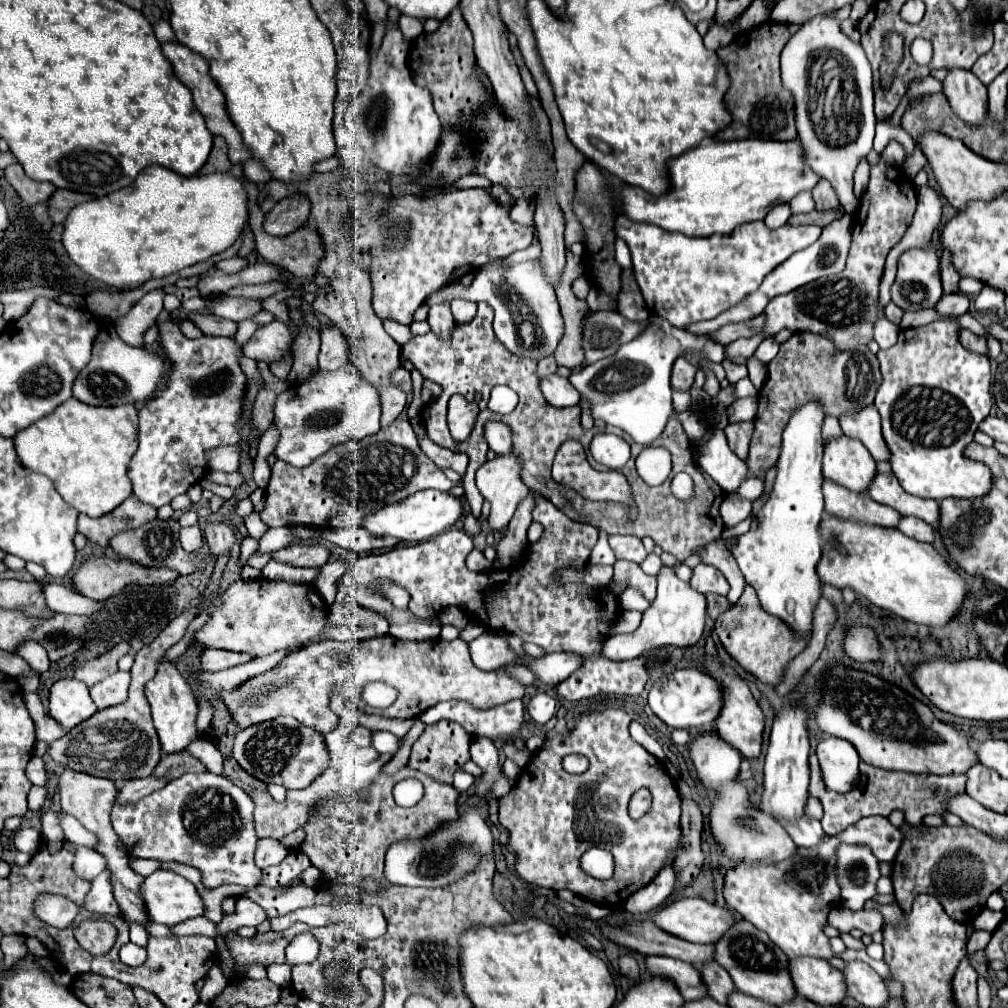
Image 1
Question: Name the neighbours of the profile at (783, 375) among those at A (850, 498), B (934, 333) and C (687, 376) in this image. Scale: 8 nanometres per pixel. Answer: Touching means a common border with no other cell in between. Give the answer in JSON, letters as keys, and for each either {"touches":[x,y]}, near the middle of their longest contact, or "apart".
{"A":"apart","B":{"touches":[880,374]},"C":"apart"}

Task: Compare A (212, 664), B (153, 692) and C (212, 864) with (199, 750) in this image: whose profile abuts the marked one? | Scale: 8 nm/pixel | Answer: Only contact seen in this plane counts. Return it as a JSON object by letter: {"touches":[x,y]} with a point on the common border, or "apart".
{"A":"apart","B":{"touches":[190,742]},"C":{"touches":[213,772]}}

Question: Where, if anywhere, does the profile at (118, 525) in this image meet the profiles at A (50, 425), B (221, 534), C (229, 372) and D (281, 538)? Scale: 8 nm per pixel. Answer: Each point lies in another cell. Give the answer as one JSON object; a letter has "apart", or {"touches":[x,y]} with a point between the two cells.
{"A":{"touches":[107,512]},"B":"apart","C":{"touches":[143,503]},"D":"apart"}

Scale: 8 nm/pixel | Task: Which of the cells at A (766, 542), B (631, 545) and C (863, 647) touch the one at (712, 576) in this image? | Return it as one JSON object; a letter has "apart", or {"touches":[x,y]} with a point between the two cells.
{"A":"apart","B":"apart","C":"apart"}

